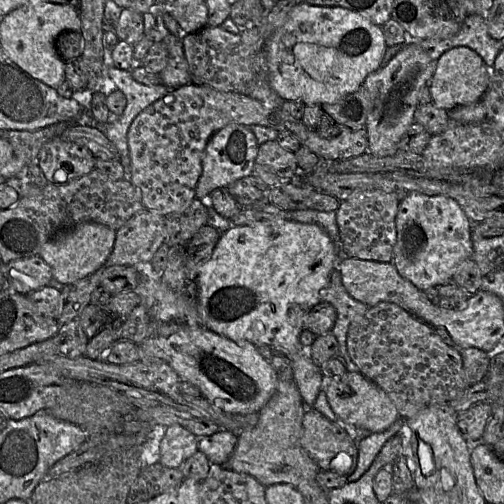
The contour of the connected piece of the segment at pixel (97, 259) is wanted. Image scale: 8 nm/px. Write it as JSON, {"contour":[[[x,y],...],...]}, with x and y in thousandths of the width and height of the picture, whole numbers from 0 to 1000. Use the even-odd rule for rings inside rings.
{"contour":[[[165,440],[113,458],[83,490],[77,508],[99,530],[103,550],[125,565],[151,560],[194,536],[218,506],[230,458],[190,440]]]}

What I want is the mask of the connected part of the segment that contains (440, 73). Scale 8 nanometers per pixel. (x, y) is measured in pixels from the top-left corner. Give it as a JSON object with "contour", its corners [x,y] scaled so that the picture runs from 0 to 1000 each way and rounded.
{"contour":[[[901,93],[879,105],[863,125],[863,141],[853,157],[857,204],[887,220],[935,206],[958,190],[974,161],[976,143],[950,107],[931,93]]]}

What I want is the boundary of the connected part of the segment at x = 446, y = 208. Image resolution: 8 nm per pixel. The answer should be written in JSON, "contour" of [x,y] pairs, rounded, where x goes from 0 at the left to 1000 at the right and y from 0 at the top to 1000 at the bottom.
{"contour":[[[817,383],[792,403],[778,522],[800,552],[837,577],[871,567],[895,554],[909,530],[937,510],[937,452],[938,442],[899,393]]]}

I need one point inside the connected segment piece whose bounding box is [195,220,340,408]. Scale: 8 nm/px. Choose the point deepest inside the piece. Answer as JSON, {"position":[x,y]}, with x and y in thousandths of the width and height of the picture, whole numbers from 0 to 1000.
{"position":[518,558]}

